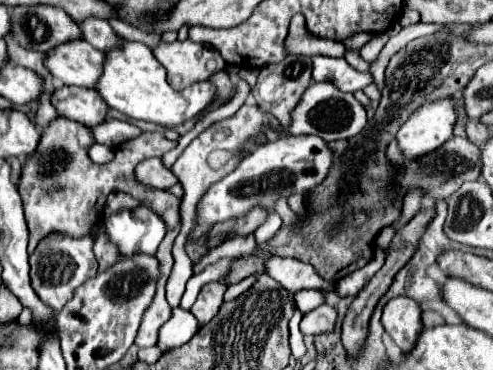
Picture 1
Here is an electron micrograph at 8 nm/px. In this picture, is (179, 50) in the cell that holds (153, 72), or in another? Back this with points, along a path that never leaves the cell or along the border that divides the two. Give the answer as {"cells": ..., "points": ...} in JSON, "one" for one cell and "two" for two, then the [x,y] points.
{"cells":"two","points":[[153,49],[154,57],[166,69],[168,83],[175,90],[182,90],[191,84],[208,80]]}

